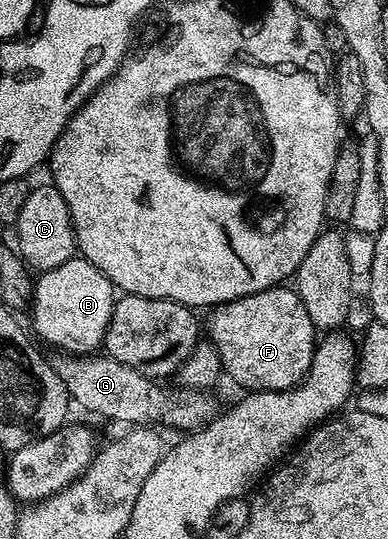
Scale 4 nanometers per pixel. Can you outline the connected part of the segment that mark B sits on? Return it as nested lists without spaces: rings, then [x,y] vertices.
[[[69,258],[60,268],[41,271],[32,286],[34,330],[39,343],[47,342],[58,352],[69,355],[93,355],[106,341],[106,329],[112,320],[116,288],[87,258]]]

